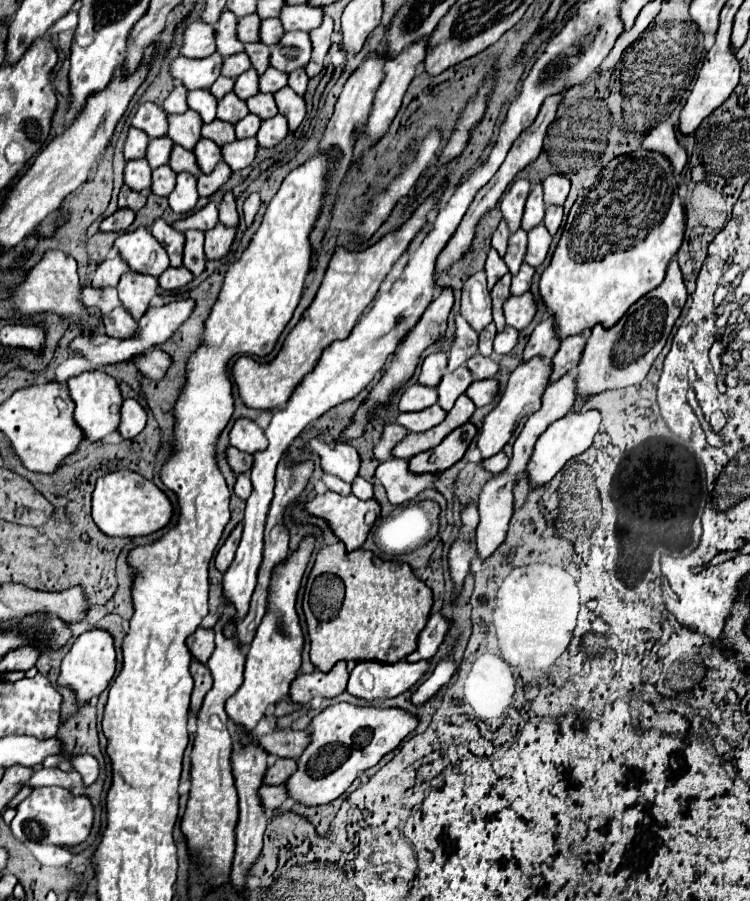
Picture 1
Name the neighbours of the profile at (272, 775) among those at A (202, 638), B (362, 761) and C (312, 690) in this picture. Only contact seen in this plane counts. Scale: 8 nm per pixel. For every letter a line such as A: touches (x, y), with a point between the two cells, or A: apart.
A: apart
B: touches (293, 772)
C: apart

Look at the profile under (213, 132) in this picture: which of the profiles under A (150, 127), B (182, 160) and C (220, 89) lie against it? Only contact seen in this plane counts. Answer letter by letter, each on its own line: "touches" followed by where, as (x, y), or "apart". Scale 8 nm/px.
A: apart
B: apart
C: apart

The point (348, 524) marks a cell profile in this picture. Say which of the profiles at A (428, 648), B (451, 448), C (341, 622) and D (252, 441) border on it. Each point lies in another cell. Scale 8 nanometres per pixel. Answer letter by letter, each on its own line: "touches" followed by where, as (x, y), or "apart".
A: apart
B: apart
C: touches (346, 549)
D: apart

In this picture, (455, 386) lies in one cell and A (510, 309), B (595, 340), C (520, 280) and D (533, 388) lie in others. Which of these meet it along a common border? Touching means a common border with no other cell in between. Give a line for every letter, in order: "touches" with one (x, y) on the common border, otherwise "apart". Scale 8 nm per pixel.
A: apart
B: apart
C: apart
D: apart

